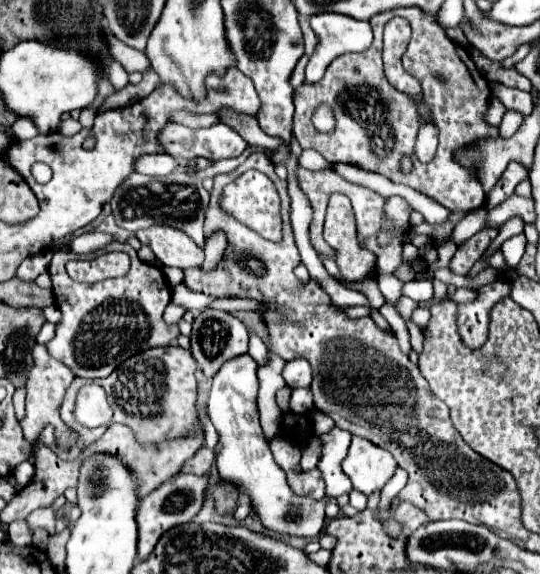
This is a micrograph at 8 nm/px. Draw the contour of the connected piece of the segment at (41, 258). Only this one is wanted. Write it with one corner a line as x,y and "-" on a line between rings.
44,251
44,253
32,255
32,257
28,257
28,259
20,265
20,269
18,269
16,275
18,275
20,279
26,279
26,281
36,279
40,273
46,271
50,259
52,259
52,251

